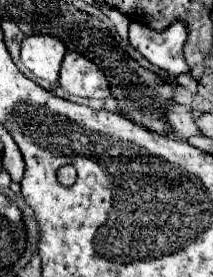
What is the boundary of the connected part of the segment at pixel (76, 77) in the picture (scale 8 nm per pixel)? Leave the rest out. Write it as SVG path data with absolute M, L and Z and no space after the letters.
M67 52L59 72L59 86L81 98L109 98L109 82L103 70L77 52Z

